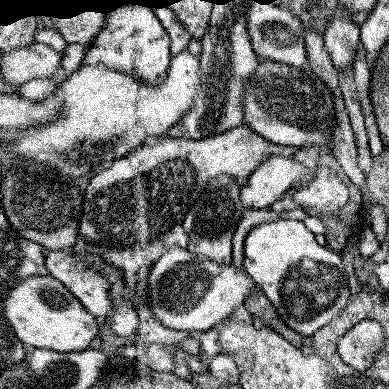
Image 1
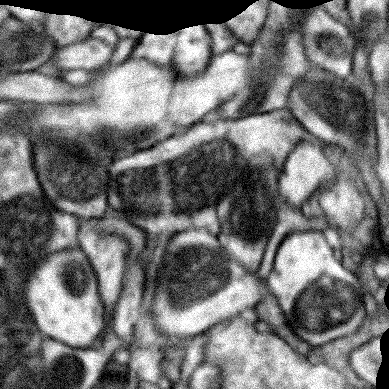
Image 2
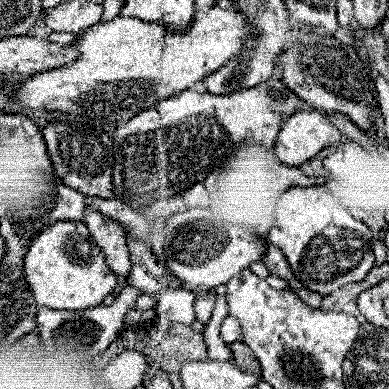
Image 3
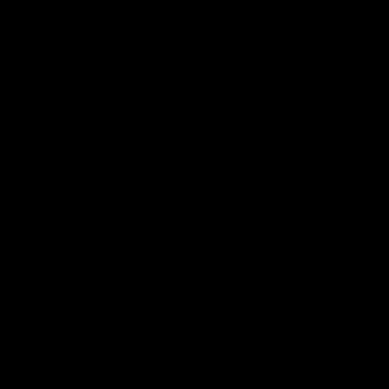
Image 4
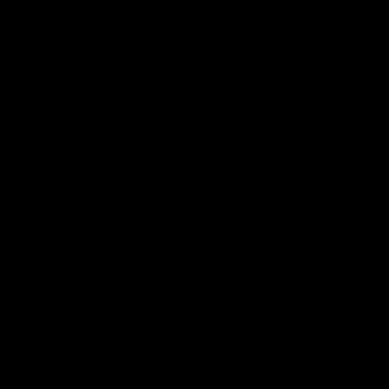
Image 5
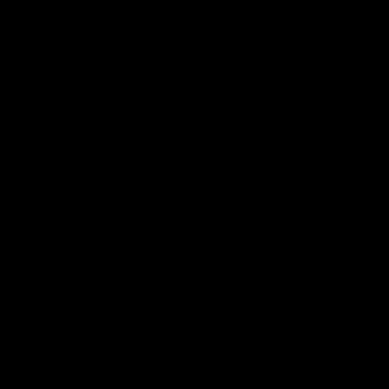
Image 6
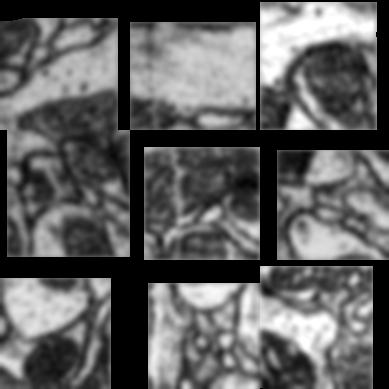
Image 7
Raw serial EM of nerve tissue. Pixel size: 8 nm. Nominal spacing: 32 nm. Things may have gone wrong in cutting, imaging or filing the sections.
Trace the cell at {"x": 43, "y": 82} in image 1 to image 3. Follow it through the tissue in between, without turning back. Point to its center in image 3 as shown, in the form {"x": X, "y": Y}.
{"x": 65, "y": 40}

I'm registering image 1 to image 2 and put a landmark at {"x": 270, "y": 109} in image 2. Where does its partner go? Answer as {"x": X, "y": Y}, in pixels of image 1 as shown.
{"x": 228, "y": 127}

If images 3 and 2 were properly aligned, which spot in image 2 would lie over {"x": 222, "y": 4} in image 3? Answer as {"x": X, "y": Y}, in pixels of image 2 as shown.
{"x": 237, "y": 48}

